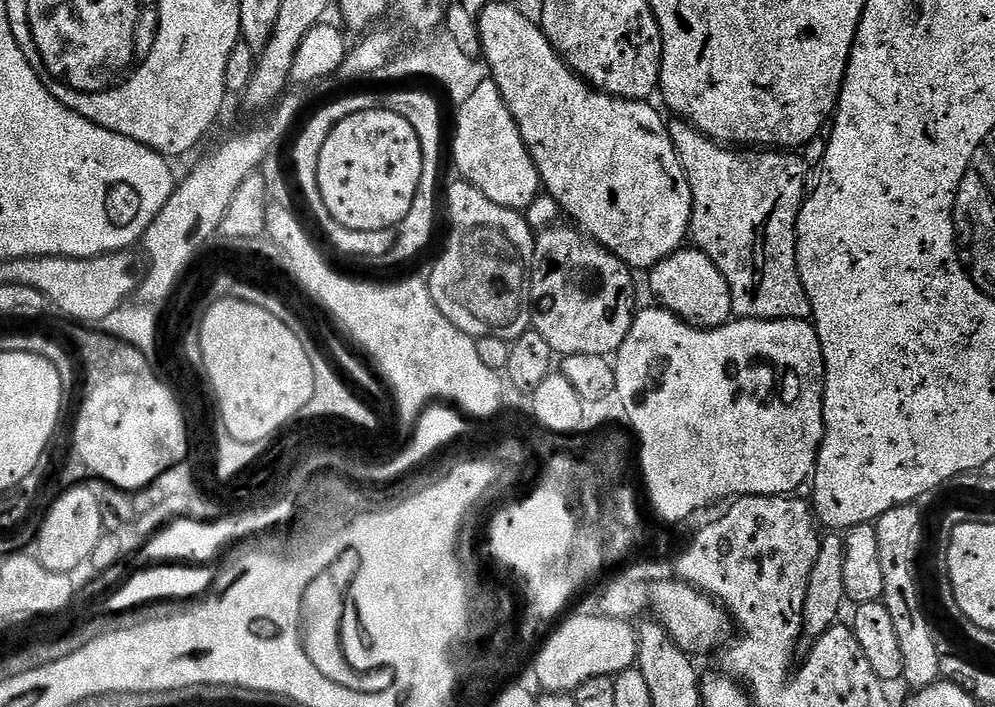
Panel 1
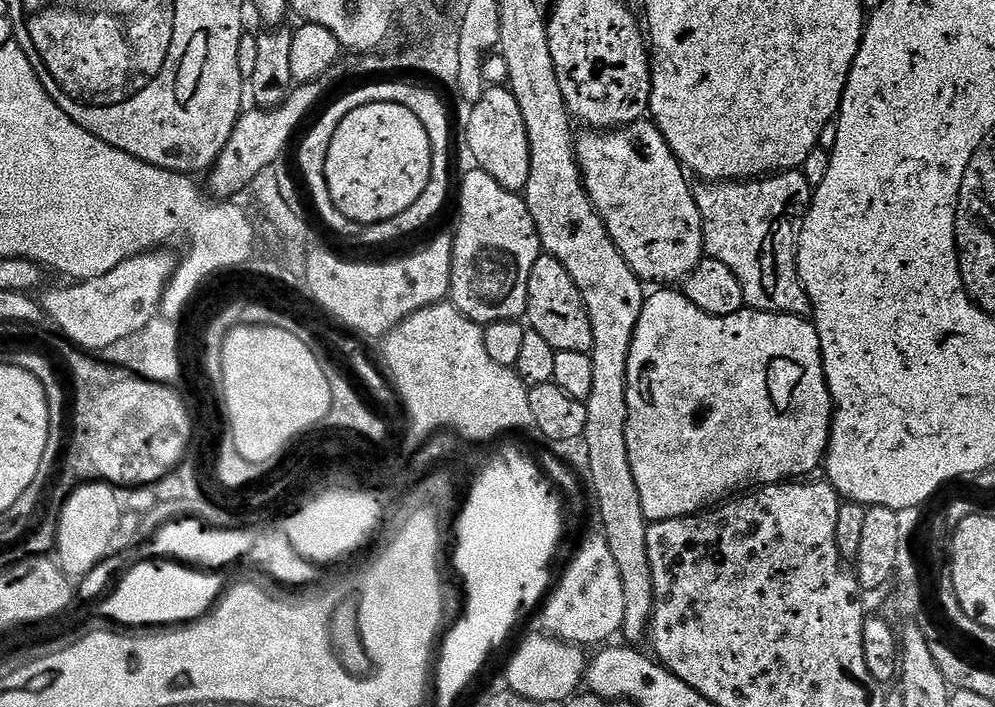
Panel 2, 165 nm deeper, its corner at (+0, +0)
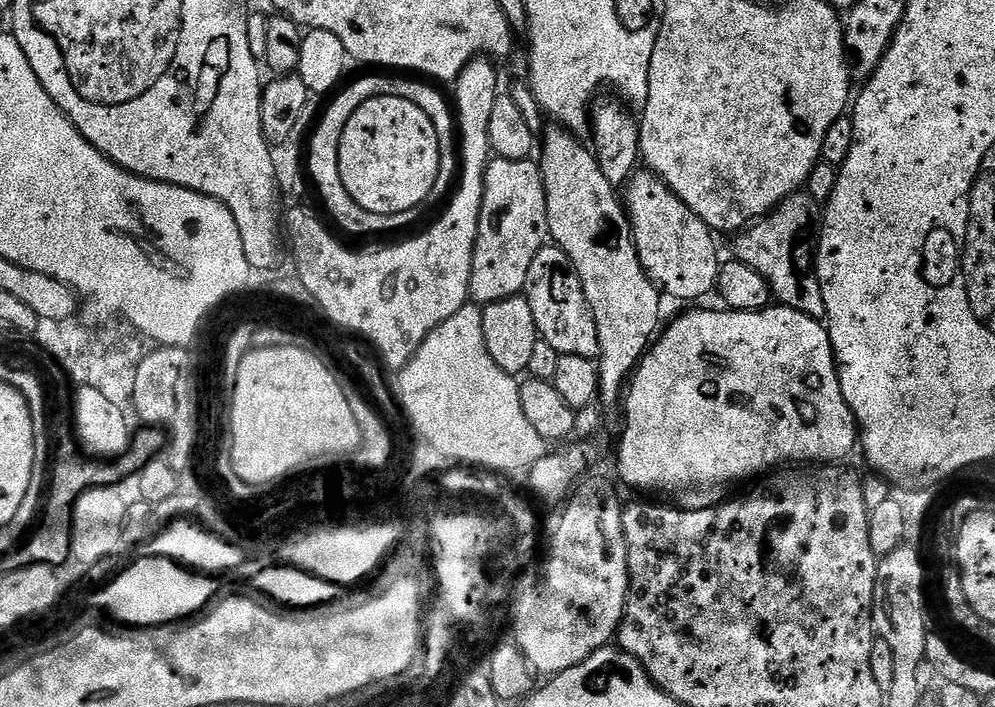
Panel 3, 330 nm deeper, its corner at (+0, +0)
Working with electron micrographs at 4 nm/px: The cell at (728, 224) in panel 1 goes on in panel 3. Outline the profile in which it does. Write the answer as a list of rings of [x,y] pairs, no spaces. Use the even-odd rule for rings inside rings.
[[[806,190],[795,192],[773,212],[760,217],[735,237],[735,259],[758,270],[766,278],[773,297],[783,307],[793,308],[810,318],[823,321],[826,317],[826,302],[822,300],[822,286],[816,277],[814,253],[820,239],[822,204]]]

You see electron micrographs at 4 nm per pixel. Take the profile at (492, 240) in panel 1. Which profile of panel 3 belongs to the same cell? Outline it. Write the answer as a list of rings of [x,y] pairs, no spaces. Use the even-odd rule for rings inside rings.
[[[496,156],[488,161],[484,175],[478,238],[470,270],[469,297],[483,306],[519,296],[528,287],[530,266],[538,250],[549,243],[546,218],[546,186],[535,159],[511,160]]]

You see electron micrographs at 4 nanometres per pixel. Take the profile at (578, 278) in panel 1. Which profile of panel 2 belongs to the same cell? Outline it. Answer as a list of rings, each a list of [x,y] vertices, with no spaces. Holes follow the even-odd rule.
[[[541,254],[538,262],[534,262],[534,270],[530,270],[526,320],[531,331],[542,334],[542,338],[546,338],[546,342],[550,342],[550,346],[554,346],[557,352],[578,350],[591,353],[592,351],[592,327],[578,286],[574,286],[570,274],[566,274],[562,262],[547,254]]]

